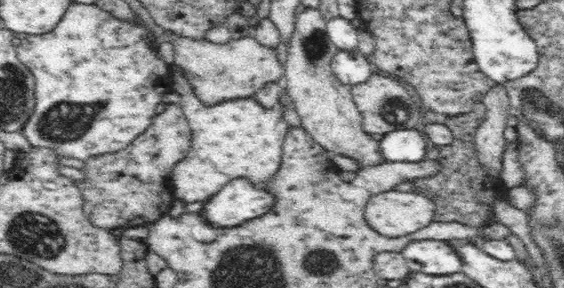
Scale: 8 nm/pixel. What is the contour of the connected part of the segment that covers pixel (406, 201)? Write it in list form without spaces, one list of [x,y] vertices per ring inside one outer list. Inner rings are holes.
[[[391,190],[369,200],[365,221],[373,231],[389,238],[413,236],[433,223],[435,210],[435,203],[422,194]]]

